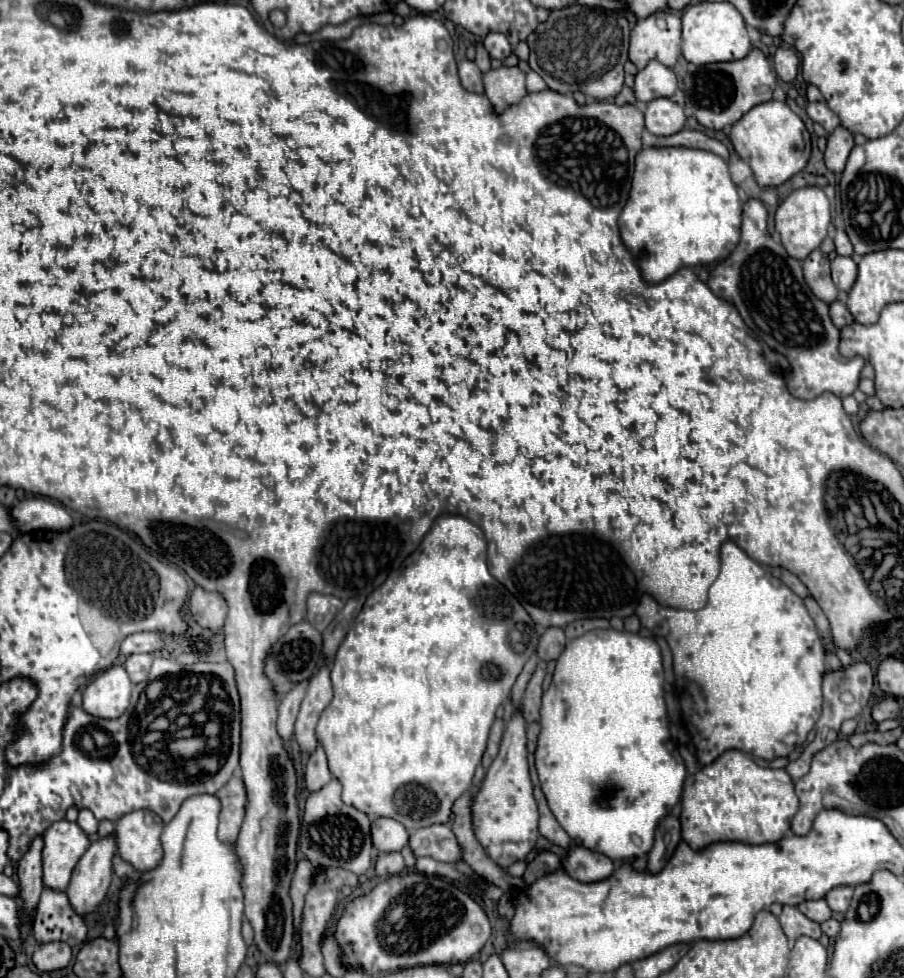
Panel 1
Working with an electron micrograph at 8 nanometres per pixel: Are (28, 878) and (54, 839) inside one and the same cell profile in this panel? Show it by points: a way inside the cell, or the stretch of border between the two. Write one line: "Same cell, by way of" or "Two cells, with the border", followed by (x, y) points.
Two cells, with the border (43, 835), (44, 848), (42, 851), (42, 879), (44, 887)

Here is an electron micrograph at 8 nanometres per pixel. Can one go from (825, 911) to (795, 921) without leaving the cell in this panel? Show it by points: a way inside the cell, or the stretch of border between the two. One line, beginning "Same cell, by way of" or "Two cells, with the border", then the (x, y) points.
Two cells, with the border (797, 907), (807, 918), (810, 918), (813, 922), (818, 922), (820, 925)

